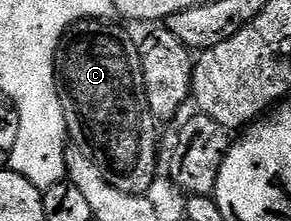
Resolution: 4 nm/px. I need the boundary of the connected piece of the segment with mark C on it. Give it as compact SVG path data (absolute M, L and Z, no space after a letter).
M84 21L74 23L69 28L67 34L63 36L63 40L59 42L58 49L55 51L55 89L59 93L61 109L65 113L70 142L78 146L86 157L92 159L93 165L100 170L100 176L109 185L121 190L122 193L146 196L150 192L150 187L155 183L155 126L157 126L157 120L151 114L147 98L145 97L143 70L141 69L141 57L139 56L138 46L134 42L131 44L121 32L114 31L113 28L107 26L111 25L103 21Z

